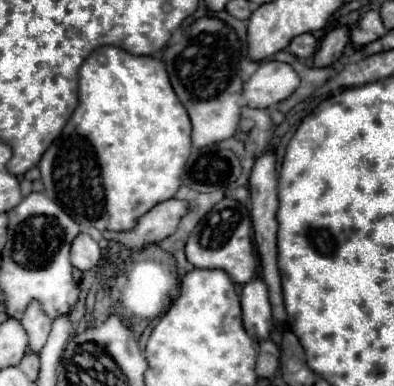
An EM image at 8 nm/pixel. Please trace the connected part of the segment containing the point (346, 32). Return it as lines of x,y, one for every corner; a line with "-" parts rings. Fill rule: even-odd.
346,25
332,27
324,35
318,51
314,53
314,67
328,67
328,65
332,65
342,55
342,49
346,47
348,39
350,39
350,27
346,27

